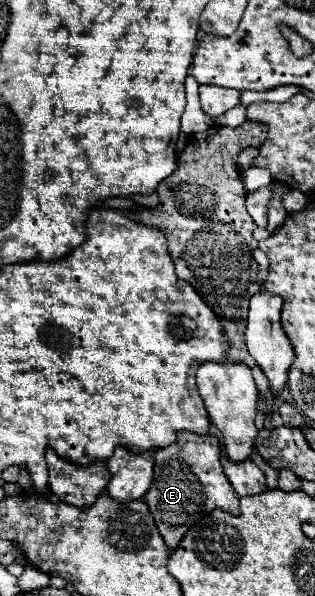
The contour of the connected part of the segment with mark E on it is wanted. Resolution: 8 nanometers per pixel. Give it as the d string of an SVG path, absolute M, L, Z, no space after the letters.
M179 431L175 443L155 451L155 477L145 499L169 549L177 547L185 531L203 513L209 513L217 507L229 513L239 513L239 497L221 469L219 453L221 449L217 437L195 435L189 431Z

